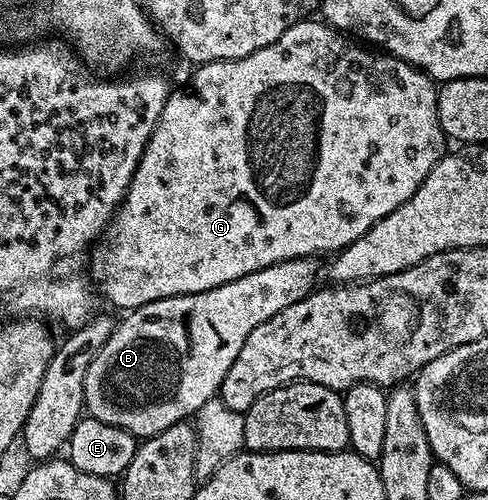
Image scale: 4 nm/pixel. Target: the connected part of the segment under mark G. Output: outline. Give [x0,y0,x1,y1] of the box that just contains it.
[87,20,447,312]

